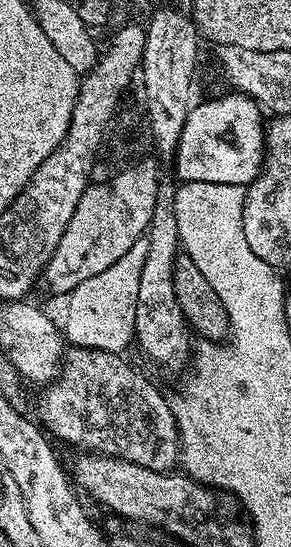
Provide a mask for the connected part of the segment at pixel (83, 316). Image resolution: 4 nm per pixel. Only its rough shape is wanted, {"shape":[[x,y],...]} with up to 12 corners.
{"shape":[[142,237],[68,294],[63,331],[76,348],[112,350],[134,334]]}

